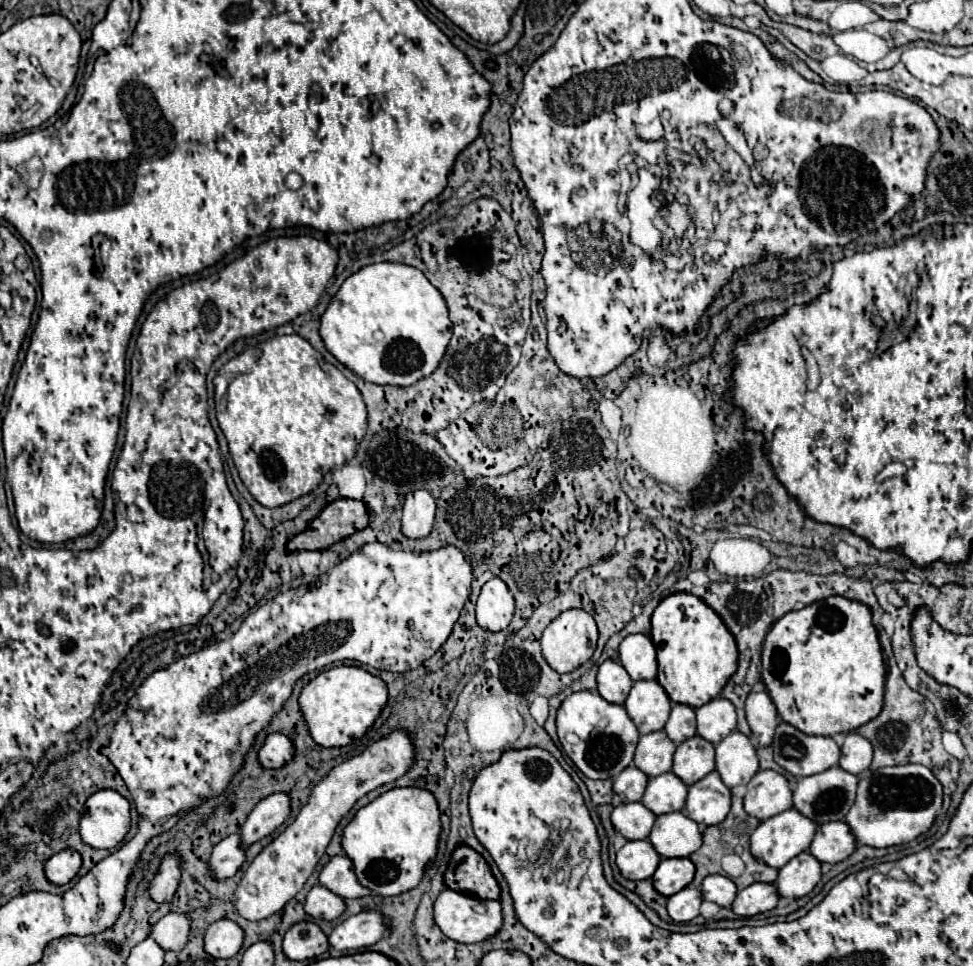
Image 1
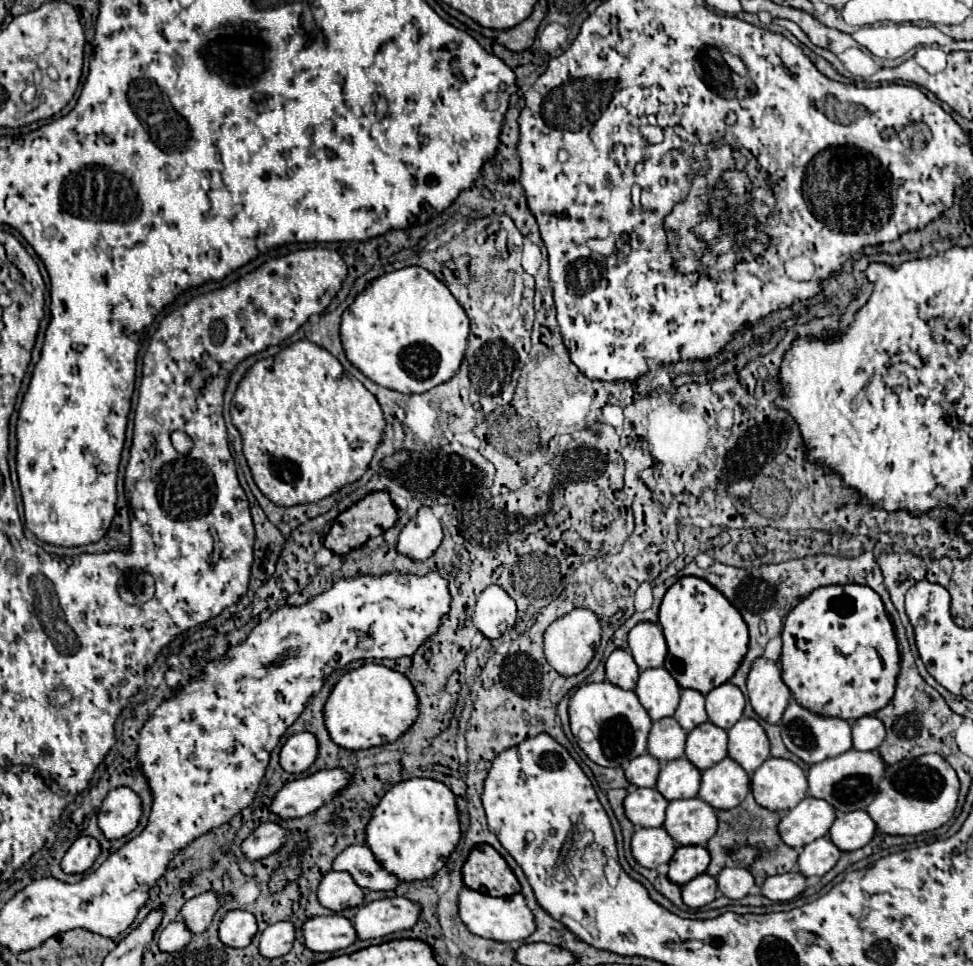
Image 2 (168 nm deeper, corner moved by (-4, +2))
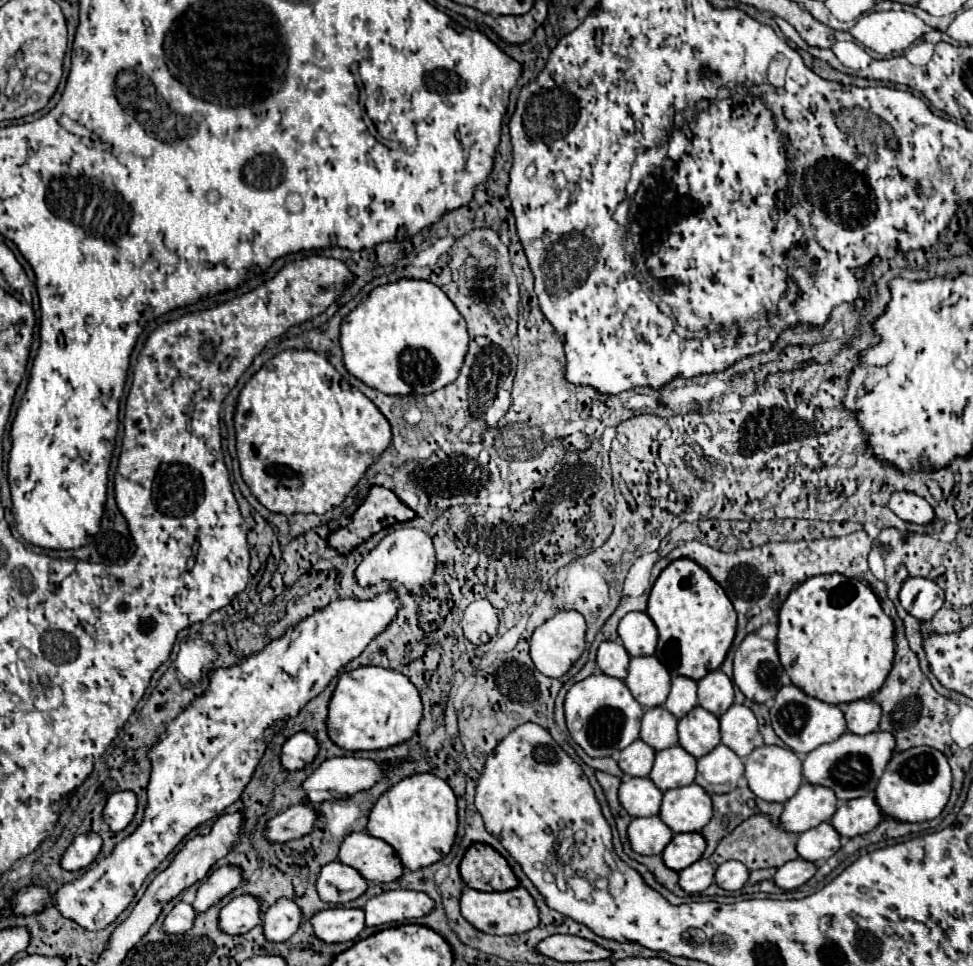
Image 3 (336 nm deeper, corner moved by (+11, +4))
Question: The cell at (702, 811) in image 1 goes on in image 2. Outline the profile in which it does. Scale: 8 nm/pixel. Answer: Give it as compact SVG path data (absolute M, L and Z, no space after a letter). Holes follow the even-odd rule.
M731 758L703 770L699 798L717 810L729 810L743 802L749 792L749 776Z

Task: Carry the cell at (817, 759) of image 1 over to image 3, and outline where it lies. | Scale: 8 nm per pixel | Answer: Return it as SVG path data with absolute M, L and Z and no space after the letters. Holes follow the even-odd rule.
M794 684L784 686L776 694L774 700L776 702L770 708L770 718L772 718L774 732L786 742L788 748L796 750L798 754L808 754L816 746L834 742L836 738L840 738L840 734L846 732L846 720L844 720L844 712L842 712L840 706L826 704L826 702L814 698L814 696L808 696L802 688L794 686Z

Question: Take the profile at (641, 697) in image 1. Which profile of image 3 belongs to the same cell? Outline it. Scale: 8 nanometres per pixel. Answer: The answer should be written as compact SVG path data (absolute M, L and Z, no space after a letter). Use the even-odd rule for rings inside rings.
M636 656L630 660L626 684L644 708L662 706L670 692L670 672L656 656Z

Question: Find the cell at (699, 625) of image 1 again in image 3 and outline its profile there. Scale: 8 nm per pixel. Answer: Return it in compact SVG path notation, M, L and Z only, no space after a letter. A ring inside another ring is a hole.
M680 558L680 560L670 562L652 586L646 612L658 628L656 658L660 658L660 662L664 662L664 666L668 666L672 676L680 674L680 676L688 676L692 680L700 680L708 672L720 668L720 664L724 662L726 652L734 640L734 634L736 634L736 612L734 612L730 598L722 590L722 586L700 564L696 564L690 558Z

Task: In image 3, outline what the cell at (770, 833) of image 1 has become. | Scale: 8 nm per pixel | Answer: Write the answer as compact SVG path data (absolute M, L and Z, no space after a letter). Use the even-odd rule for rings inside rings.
M804 782L800 790L784 804L780 824L788 832L802 834L822 822L828 822L838 808L836 804L838 798L832 788Z

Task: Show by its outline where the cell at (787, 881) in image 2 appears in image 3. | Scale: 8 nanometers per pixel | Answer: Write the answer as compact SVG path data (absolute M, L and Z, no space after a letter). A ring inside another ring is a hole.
M796 858L796 860L790 860L778 868L774 882L782 890L794 890L794 888L806 884L816 874L816 870L818 870L818 864L808 862L804 858Z

